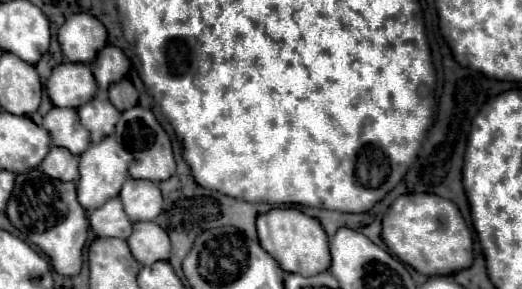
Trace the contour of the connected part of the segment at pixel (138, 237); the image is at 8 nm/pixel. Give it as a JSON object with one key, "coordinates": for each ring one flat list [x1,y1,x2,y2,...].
{"coordinates":[[135,222,127,244,133,252,133,258,143,266,167,260,171,250,167,232,155,222]]}

